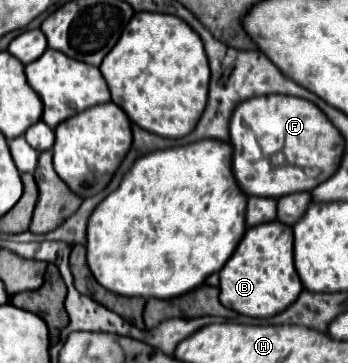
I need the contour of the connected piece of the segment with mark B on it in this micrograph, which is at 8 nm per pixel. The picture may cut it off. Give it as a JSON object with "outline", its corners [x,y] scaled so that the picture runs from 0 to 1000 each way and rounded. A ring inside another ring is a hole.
{"outline":[[[782,609],[718,625],[672,702],[632,747],[632,835],[713,873],[782,873],[833,846],[868,802],[868,774],[845,741],[839,625]]]}

